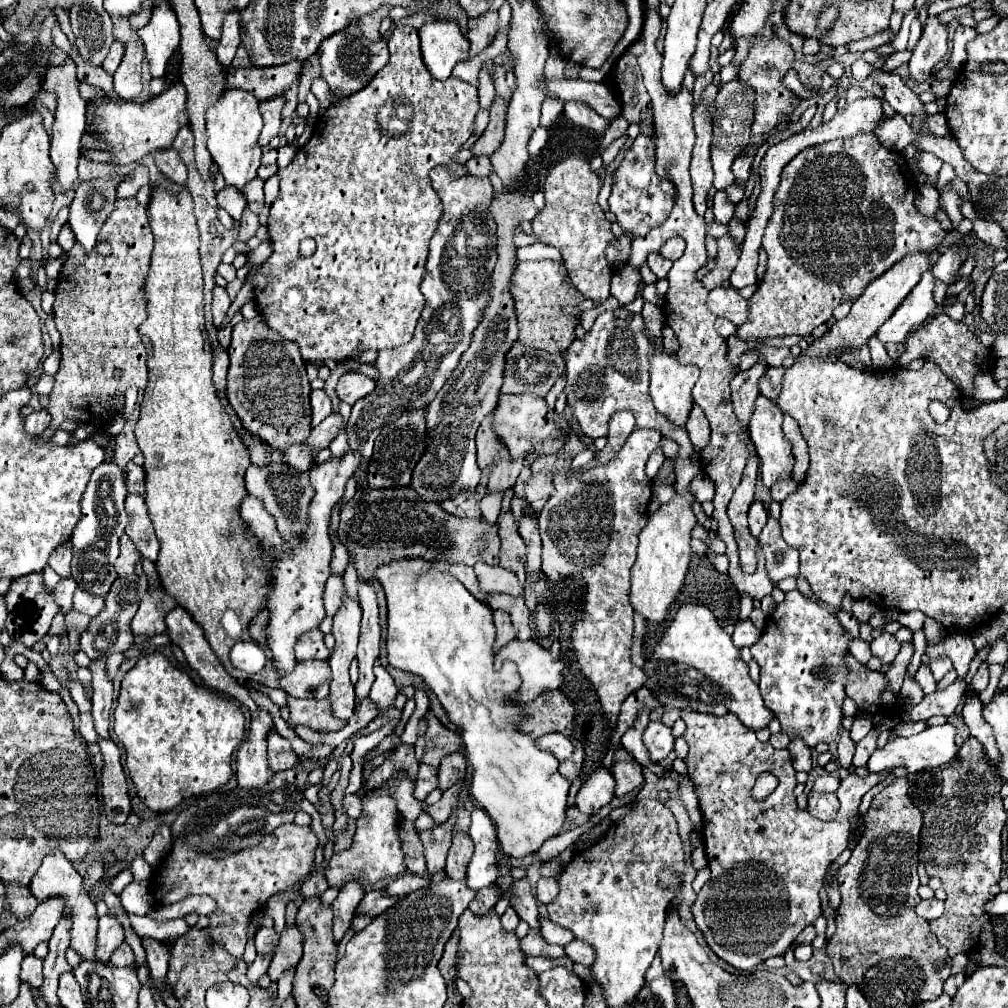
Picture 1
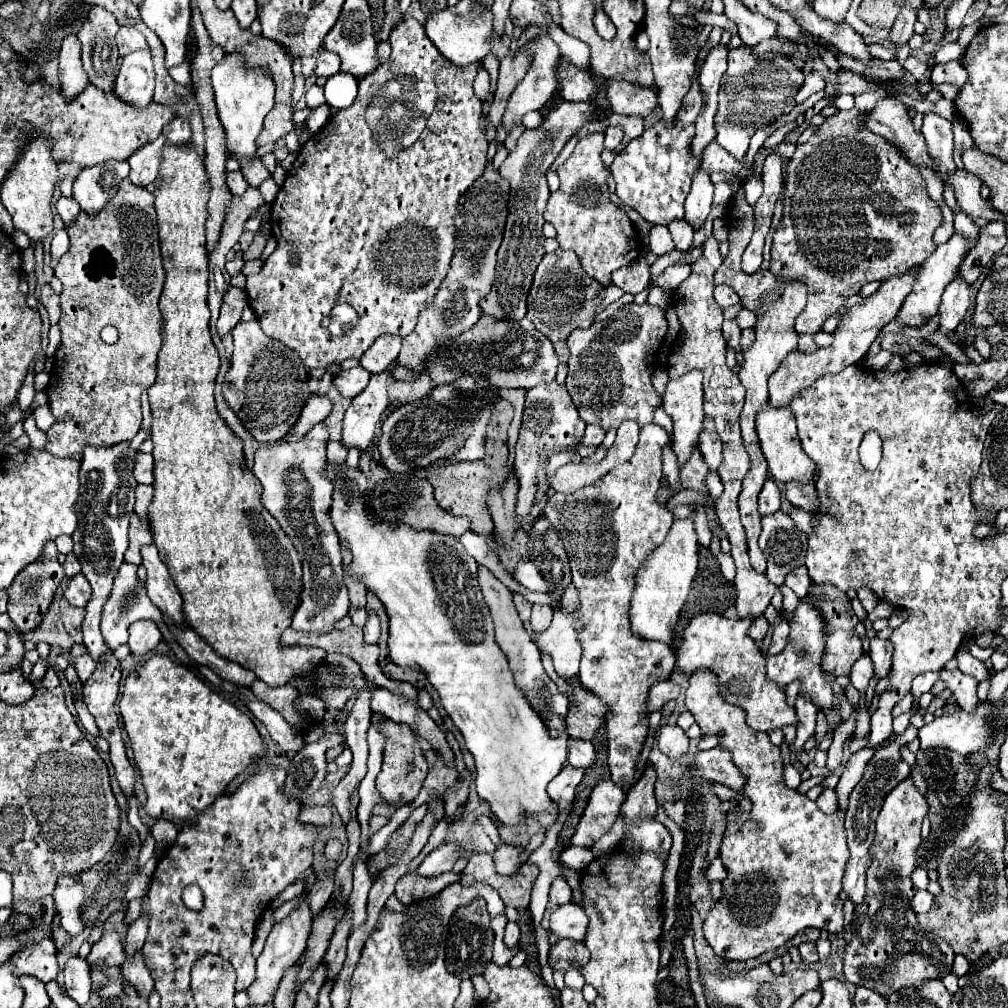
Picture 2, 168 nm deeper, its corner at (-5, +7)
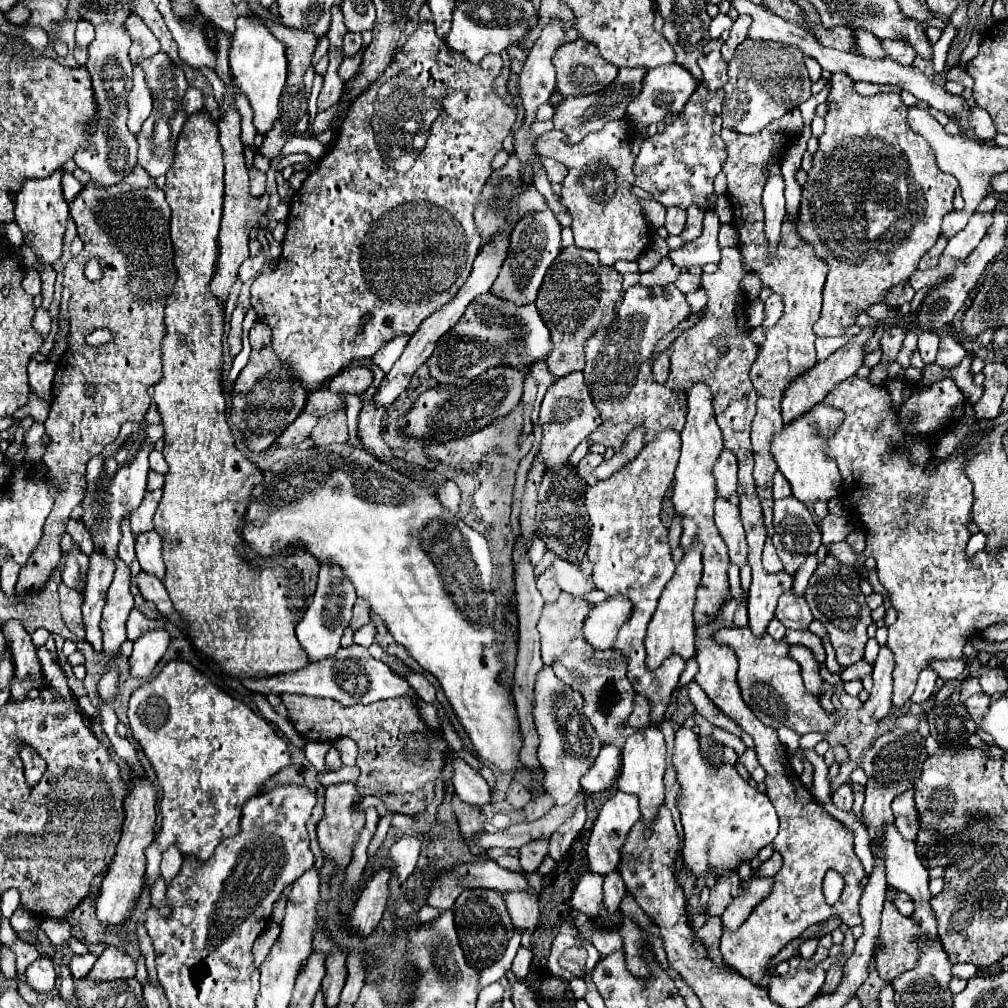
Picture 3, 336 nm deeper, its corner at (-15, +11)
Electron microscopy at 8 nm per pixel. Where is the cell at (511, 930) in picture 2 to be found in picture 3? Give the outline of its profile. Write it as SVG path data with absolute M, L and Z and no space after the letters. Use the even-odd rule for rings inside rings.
M521 946L519 952L517 952L517 956L515 956L515 960L513 960L513 966L511 966L511 972L515 974L515 978L523 980L523 978L527 976L531 960L533 960L533 952L531 952L531 948Z

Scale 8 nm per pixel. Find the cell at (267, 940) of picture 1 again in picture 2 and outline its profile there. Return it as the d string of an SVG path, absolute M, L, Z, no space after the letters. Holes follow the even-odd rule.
M297 896L297 900L299 900L297 908L289 916L285 916L279 924L273 926L273 930L271 930L267 942L265 942L265 948L263 948L261 956L257 958L257 978L247 988L249 1006L265 1006L265 1004L273 1002L277 986L279 986L281 978L285 976L285 970L293 962L297 962L297 958L301 958L301 954L307 948L307 938L309 938L309 932L311 932L313 916L311 916L311 910L309 910L309 904L307 904L307 896Z

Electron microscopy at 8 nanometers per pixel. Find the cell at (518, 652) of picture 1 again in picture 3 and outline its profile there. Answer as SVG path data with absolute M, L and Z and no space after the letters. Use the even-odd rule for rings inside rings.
M609 598L601 604L595 604L581 626L585 642L595 650L611 648L619 626L627 620L627 614L631 614L631 602L625 598Z

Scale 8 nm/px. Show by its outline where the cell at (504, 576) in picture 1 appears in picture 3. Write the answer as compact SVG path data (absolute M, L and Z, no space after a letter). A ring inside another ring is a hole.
M557 558L551 564L551 570L553 570L553 576L563 592L569 592L573 596L581 596L581 594L587 594L589 590L595 590L591 576L587 578L577 566L573 566L561 558Z

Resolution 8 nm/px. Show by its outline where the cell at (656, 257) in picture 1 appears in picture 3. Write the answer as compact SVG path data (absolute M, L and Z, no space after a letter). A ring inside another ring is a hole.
M667 210L667 216L665 216L665 230L671 234L671 236L679 236L683 232L683 226L685 226L685 210Z

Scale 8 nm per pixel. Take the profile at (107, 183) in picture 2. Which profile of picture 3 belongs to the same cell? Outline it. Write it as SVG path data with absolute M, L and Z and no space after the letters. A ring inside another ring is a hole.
M103 22L99 26L95 26L95 40L89 44L89 60L85 64L85 68L89 70L91 74L91 80L93 80L93 90L95 90L95 96L97 96L97 106L99 106L99 112L97 112L97 122L95 122L95 132L91 134L91 148L89 150L77 150L75 154L75 164L85 170L89 176L91 176L91 182L99 188L109 188L113 186L115 182L121 182L121 178L125 178L137 164L137 138L129 132L127 128L127 94L131 90L131 60L127 56L129 52L129 46L131 46L131 38L127 36L127 28L121 24L115 24L115 22Z

